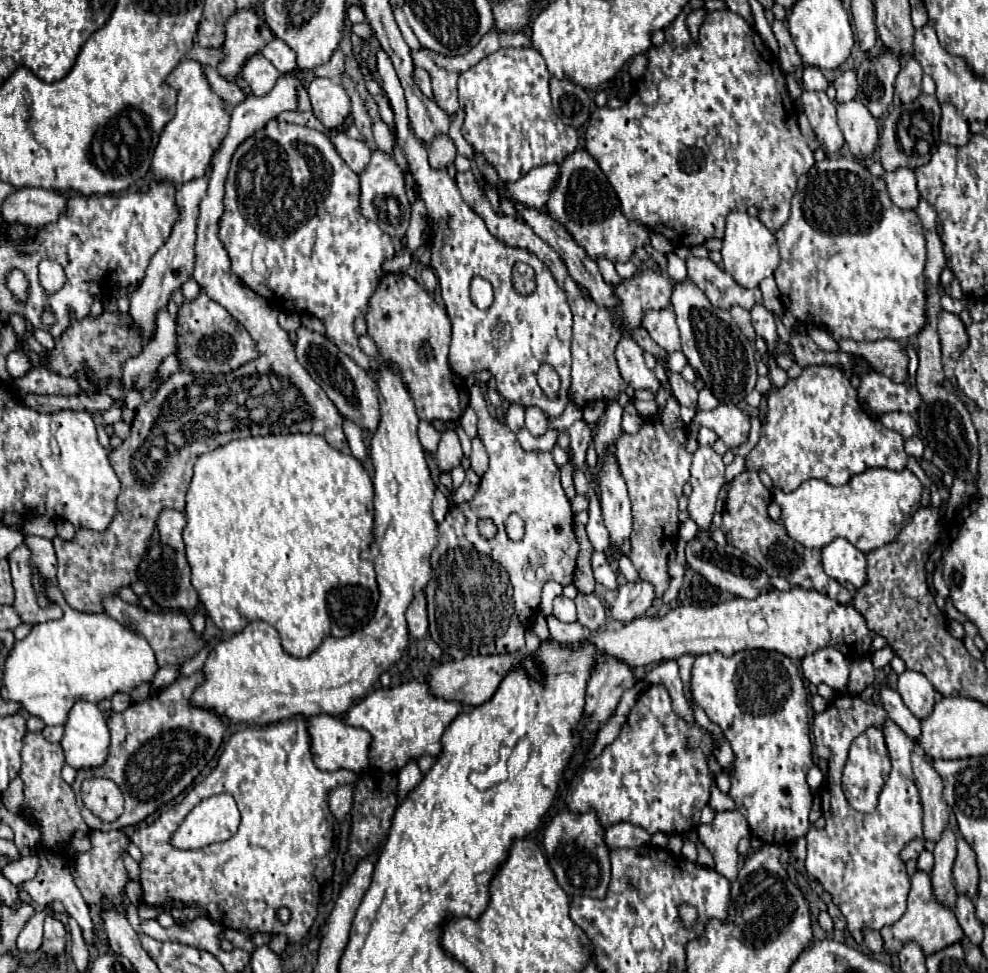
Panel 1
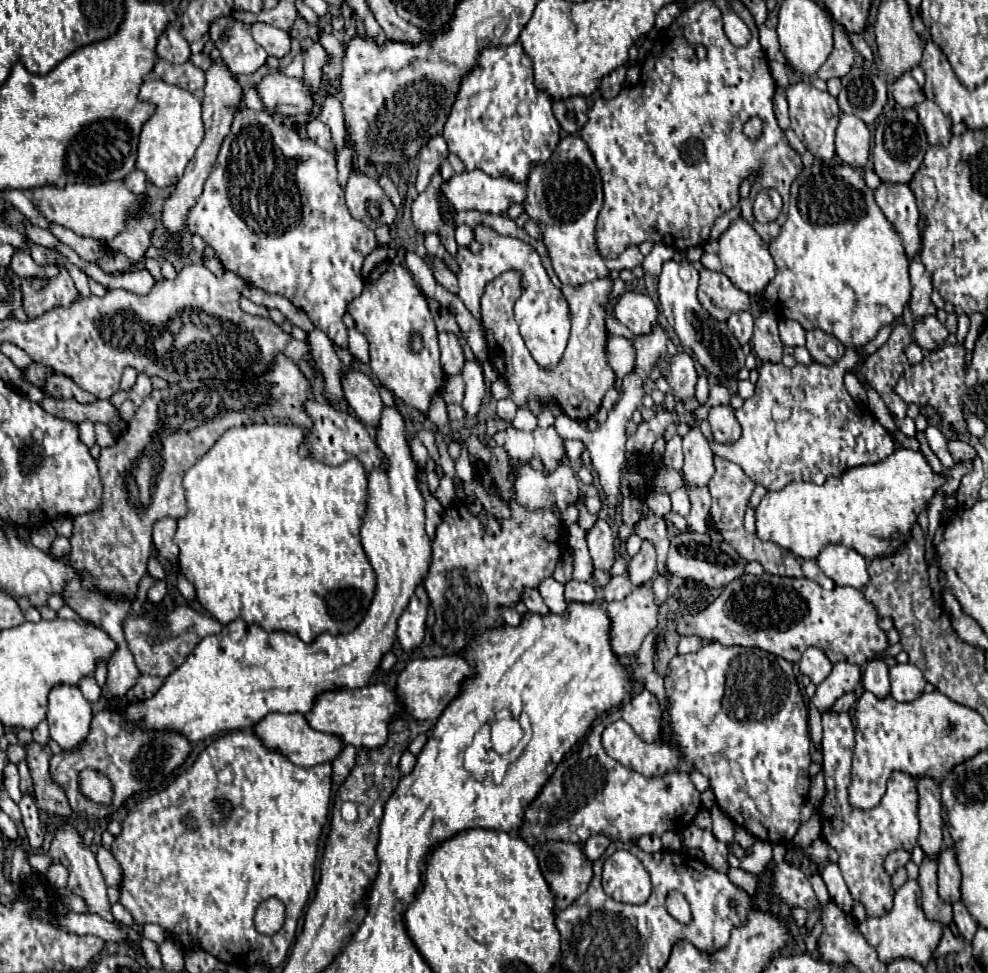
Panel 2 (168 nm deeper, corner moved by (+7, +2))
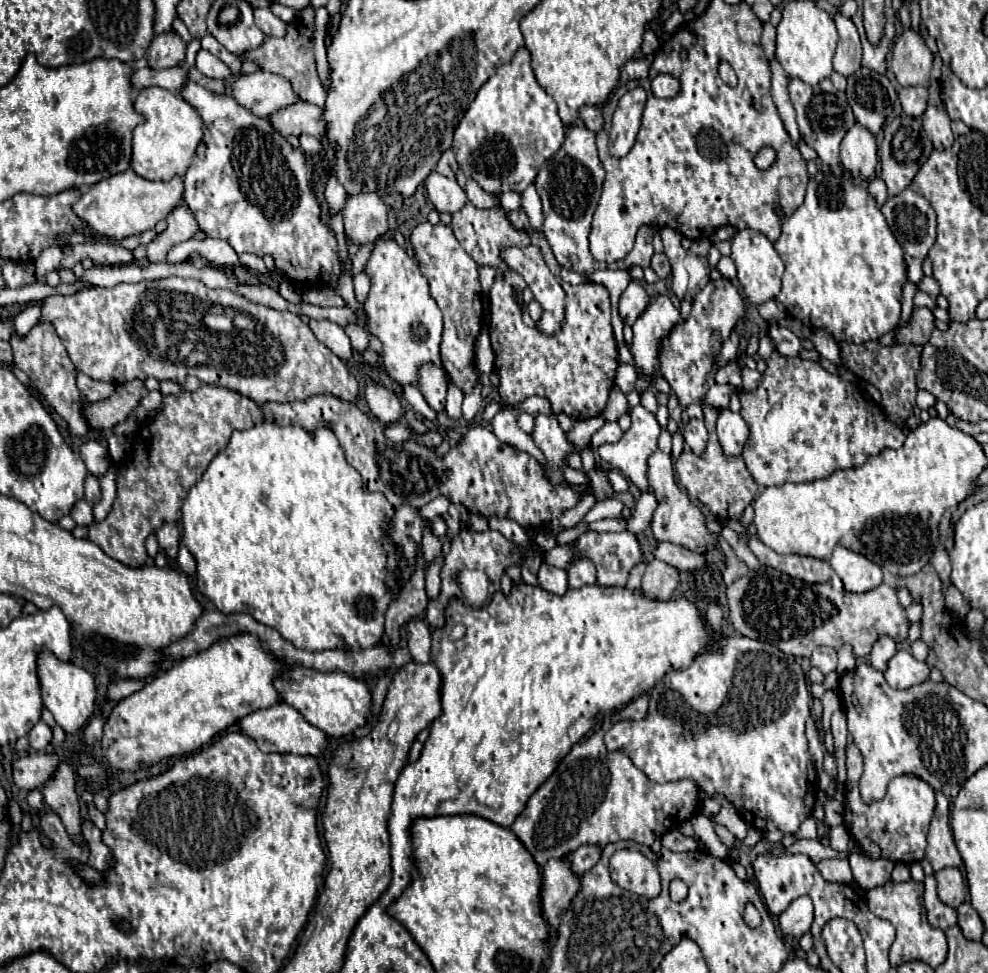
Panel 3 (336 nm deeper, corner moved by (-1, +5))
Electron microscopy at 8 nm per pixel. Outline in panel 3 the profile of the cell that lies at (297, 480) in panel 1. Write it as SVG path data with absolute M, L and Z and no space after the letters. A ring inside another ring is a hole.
M260 423L244 431L234 431L226 449L222 449L206 467L202 479L192 485L184 507L182 507L182 541L186 549L194 555L198 563L198 573L196 573L196 583L198 589L204 597L208 597L218 611L222 613L248 613L252 615L258 623L268 625L276 629L286 641L290 641L294 647L304 649L304 651L326 651L326 649L338 649L348 645L350 649L368 649L378 645L378 641L384 635L384 613L388 605L392 603L392 593L384 585L386 577L386 565L384 565L384 551L380 549L380 533L388 529L388 521L392 519L392 505L386 501L382 493L366 493L362 489L362 477L360 473L348 465L344 459L344 453L328 433L328 429L320 429L316 435L304 433L300 425L278 425L278 423Z

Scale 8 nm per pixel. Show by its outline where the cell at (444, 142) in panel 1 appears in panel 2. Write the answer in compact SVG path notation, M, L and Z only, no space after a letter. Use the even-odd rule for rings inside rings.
M436 174L434 180L430 182L430 186L412 204L412 222L420 234L426 234L426 232L438 234L440 228L444 226L440 208L436 202L436 192L438 192L440 182L442 182L442 178Z

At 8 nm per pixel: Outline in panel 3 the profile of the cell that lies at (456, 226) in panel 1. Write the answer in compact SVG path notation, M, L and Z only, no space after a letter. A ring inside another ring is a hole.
M512 245L512 247L502 249L500 257L502 257L502 261L504 261L510 269L518 271L518 273L524 277L524 281L528 283L528 287L530 287L530 291L532 291L532 295L534 295L534 301L540 303L540 307L542 307L542 317L540 317L538 323L536 323L538 331L542 331L544 335L554 335L554 333L562 327L562 323L564 323L566 293L564 293L562 285L556 281L556 277L550 273L550 269L548 269L542 253L540 253L540 247L536 247L536 245L526 245L526 247Z

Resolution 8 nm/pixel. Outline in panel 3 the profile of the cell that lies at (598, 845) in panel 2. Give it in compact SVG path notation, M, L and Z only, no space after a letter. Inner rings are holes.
M582 845L582 847L578 847L576 851L570 853L572 869L578 875L584 875L588 869L592 869L598 863L600 855L602 855L602 847L598 847L598 845Z

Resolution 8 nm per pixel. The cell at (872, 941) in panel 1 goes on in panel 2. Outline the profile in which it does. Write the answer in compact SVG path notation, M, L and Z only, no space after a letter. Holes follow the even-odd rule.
M828 862L824 868L822 868L822 878L828 886L828 892L830 892L830 898L846 912L850 914L852 912L852 896L844 884L844 878L842 878L842 872L838 868L836 862Z

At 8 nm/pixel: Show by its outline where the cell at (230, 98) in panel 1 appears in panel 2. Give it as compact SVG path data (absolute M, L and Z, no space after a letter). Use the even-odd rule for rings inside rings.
M156 60L152 72L164 80L166 84L174 84L174 86L180 86L188 92L194 92L194 90L200 90L204 86L204 72L196 66L192 66L190 62L184 62L184 64L170 64L166 60Z

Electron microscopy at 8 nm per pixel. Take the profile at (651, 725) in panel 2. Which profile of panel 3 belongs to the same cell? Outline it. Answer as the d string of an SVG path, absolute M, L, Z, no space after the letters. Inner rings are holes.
M640 695L606 717L604 725L584 743L574 745L558 763L552 777L528 799L524 813L510 829L534 855L540 867L552 857L566 857L584 843L596 843L600 847L620 839L652 843L656 837L690 821L698 813L700 787L692 779L662 785L654 783L632 765L628 757L614 757L604 749L602 737L610 725L620 719L644 719L648 715L648 703L650 697Z

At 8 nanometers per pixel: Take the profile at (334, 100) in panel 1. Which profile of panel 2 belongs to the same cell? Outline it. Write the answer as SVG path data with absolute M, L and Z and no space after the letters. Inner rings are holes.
M282 72L266 74L256 90L270 114L278 112L282 116L294 116L300 112L312 112L314 98L310 96L308 88L302 84L302 80L288 78Z

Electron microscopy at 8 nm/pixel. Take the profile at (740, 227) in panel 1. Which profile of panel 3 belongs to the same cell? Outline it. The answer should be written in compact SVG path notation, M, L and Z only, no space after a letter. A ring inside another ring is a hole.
M742 229L734 235L732 239L732 255L730 259L736 265L738 271L738 281L742 285L744 297L756 305L766 303L770 299L774 299L780 293L780 279L784 275L784 263L778 255L776 249L768 249L764 247L764 235L754 231L754 229Z

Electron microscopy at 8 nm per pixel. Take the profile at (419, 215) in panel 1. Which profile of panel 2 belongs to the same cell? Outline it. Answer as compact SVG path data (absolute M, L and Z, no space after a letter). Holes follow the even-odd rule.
M434 136L420 152L418 156L418 178L416 178L416 190L424 192L430 184L432 176L440 172L440 166L448 160L448 146L442 136Z

